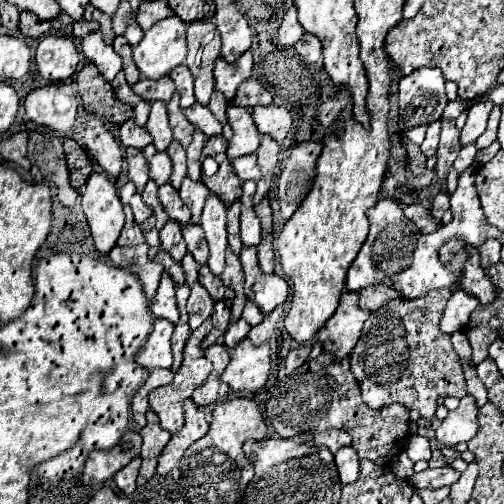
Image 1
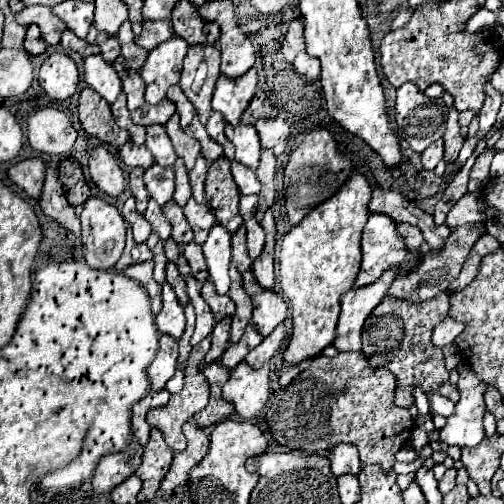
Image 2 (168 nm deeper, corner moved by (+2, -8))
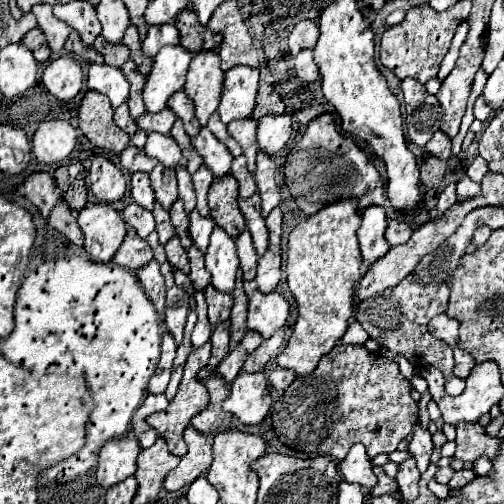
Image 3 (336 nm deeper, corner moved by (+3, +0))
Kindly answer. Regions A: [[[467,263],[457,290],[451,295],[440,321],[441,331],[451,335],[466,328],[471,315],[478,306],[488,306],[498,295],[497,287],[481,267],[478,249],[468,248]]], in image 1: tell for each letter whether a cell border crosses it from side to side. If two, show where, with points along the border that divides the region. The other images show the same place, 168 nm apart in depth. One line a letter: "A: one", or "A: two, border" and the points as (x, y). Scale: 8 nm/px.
A: two, border (458, 287), (460, 286), (473, 295), (480, 304)

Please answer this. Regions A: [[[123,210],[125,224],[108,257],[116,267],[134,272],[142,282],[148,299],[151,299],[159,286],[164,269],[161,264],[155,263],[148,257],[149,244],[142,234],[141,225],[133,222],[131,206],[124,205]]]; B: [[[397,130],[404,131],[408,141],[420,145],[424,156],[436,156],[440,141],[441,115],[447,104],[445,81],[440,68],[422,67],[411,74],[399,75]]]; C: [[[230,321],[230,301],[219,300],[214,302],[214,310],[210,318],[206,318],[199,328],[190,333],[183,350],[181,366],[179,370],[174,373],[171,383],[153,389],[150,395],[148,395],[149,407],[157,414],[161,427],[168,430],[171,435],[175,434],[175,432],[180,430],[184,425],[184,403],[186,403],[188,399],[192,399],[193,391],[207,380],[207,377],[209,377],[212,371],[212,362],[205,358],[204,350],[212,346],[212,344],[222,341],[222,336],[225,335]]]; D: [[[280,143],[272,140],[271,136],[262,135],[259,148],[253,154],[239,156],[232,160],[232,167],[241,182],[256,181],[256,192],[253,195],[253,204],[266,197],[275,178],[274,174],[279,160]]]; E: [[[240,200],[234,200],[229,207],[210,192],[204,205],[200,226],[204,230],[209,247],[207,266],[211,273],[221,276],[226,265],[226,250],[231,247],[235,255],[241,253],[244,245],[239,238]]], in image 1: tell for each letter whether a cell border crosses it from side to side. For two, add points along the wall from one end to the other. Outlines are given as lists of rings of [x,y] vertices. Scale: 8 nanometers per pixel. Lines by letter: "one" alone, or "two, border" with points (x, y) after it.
A: two, border (145, 243), (134, 246), (116, 245)
B: two, border (440, 120), (435, 119), (425, 128), (425, 134), (420, 145)
C: two, border (210, 318), (210, 329), (200, 343), (200, 347), (203, 350)
D: two, border (255, 153), (261, 172), (261, 177), (256, 181)
E: two, border (226, 207), (225, 229), (228, 246)

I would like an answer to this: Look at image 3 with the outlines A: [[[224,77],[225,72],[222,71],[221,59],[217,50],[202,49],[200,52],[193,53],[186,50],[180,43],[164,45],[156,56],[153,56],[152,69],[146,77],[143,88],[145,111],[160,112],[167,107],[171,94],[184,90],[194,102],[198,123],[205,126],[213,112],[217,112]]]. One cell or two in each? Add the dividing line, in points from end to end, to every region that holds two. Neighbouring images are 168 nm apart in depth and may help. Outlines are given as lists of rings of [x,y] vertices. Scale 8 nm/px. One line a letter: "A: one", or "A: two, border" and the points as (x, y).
A: two, border (194, 53), (185, 73), (183, 89)

